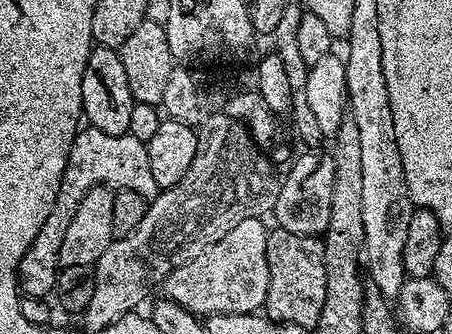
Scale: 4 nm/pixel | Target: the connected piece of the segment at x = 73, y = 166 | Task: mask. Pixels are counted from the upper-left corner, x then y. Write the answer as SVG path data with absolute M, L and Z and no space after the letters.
M86 126L78 130L75 141L71 145L71 153L63 169L63 181L59 185L59 197L55 197L51 214L47 216L47 221L43 221L43 229L39 229L35 241L31 241L31 249L27 249L27 253L23 253L19 261L17 286L22 296L48 300L54 294L57 273L61 267L59 248L63 236L67 234L67 225L71 225L71 217L75 217L75 209L79 209L79 201L83 201L83 197L92 187L102 185L108 185L113 189L131 189L147 201L156 199L159 194L157 182L151 174L147 144L136 140L128 133L112 135Z

